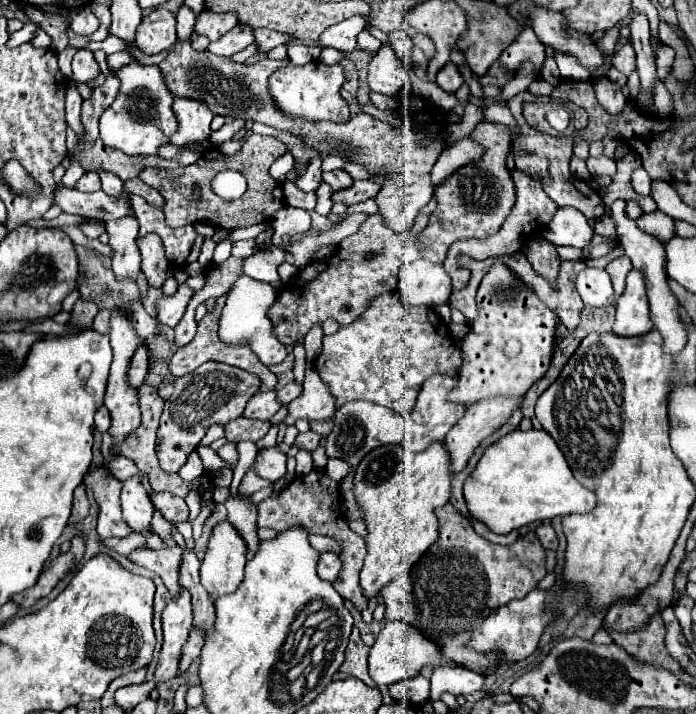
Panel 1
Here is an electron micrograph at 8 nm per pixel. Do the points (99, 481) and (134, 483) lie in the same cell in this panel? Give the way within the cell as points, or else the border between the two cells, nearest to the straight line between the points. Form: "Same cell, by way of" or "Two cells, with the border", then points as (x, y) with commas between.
Two cells, with the border (122, 482), (122, 488), (120, 493), (122, 515), (124, 516), (124, 519), (127, 521), (127, 524), (134, 530), (134, 533)

